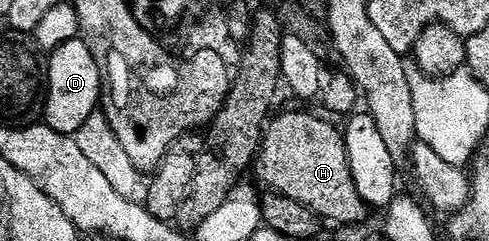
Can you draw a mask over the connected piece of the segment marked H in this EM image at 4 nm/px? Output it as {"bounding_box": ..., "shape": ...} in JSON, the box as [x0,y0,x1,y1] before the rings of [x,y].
{"bounding_box":[255,111,371,225],"shape":[[[289,111],[286,115],[279,115],[268,124],[261,140],[261,150],[255,160],[255,172],[257,171],[258,177],[269,186],[269,189],[311,209],[322,220],[330,219],[334,225],[364,224],[371,211],[356,188],[342,128],[320,119],[317,115],[308,115],[305,111]]]}

